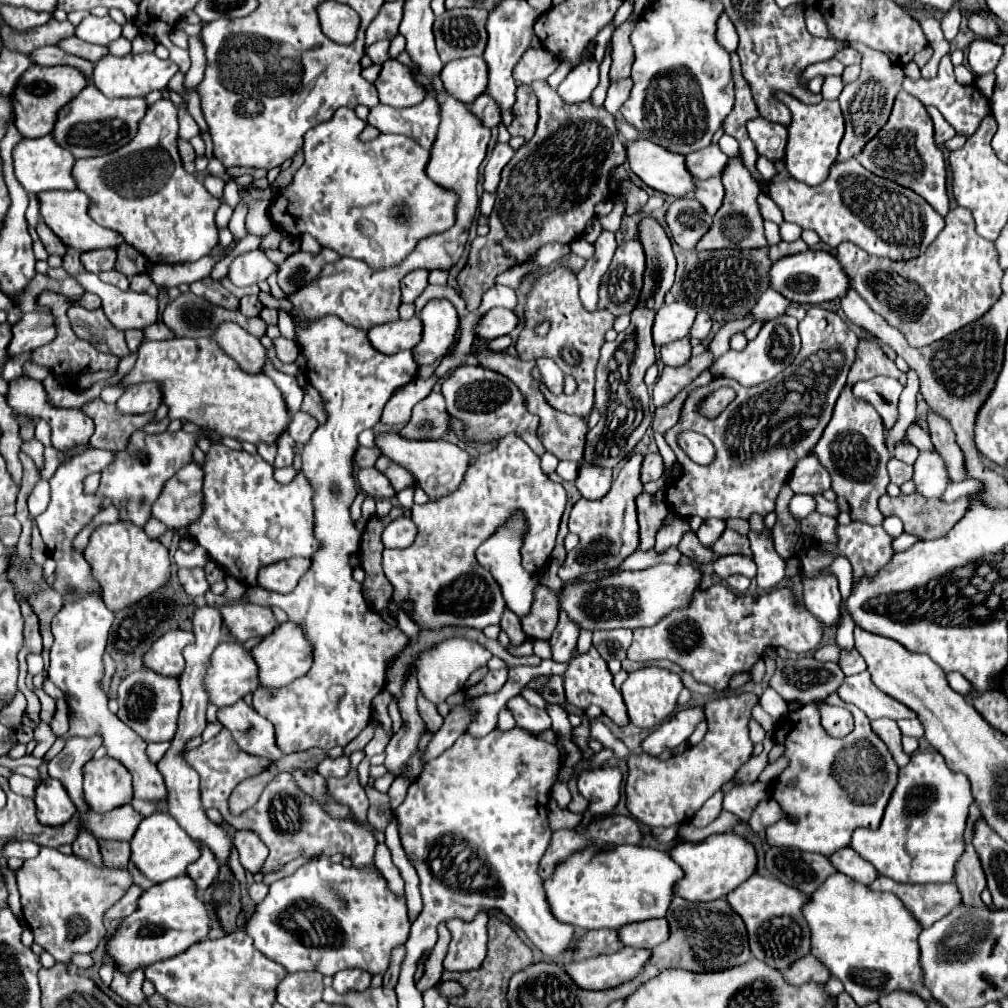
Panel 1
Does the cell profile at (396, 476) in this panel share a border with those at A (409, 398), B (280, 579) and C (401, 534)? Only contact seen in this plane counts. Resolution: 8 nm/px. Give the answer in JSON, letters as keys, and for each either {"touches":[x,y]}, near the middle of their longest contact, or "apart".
{"A":"apart","B":"apart","C":"apart"}

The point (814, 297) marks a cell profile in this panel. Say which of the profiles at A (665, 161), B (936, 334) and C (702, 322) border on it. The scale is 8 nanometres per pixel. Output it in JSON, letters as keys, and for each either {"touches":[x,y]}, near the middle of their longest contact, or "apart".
{"A":"apart","B":{"touches":[843,270]},"C":"apart"}

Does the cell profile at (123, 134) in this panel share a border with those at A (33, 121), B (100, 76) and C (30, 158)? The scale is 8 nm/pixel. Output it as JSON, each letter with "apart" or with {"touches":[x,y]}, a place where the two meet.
{"A":{"touches":[63,105]},"B":{"touches":[114,98]},"C":{"touches":[62,147]}}

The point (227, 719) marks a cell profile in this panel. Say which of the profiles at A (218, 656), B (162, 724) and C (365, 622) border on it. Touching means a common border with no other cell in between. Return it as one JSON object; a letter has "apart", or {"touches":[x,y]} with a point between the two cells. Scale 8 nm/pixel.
{"A":{"touches":[230,704]},"B":"apart","C":{"touches":[273,728]}}

